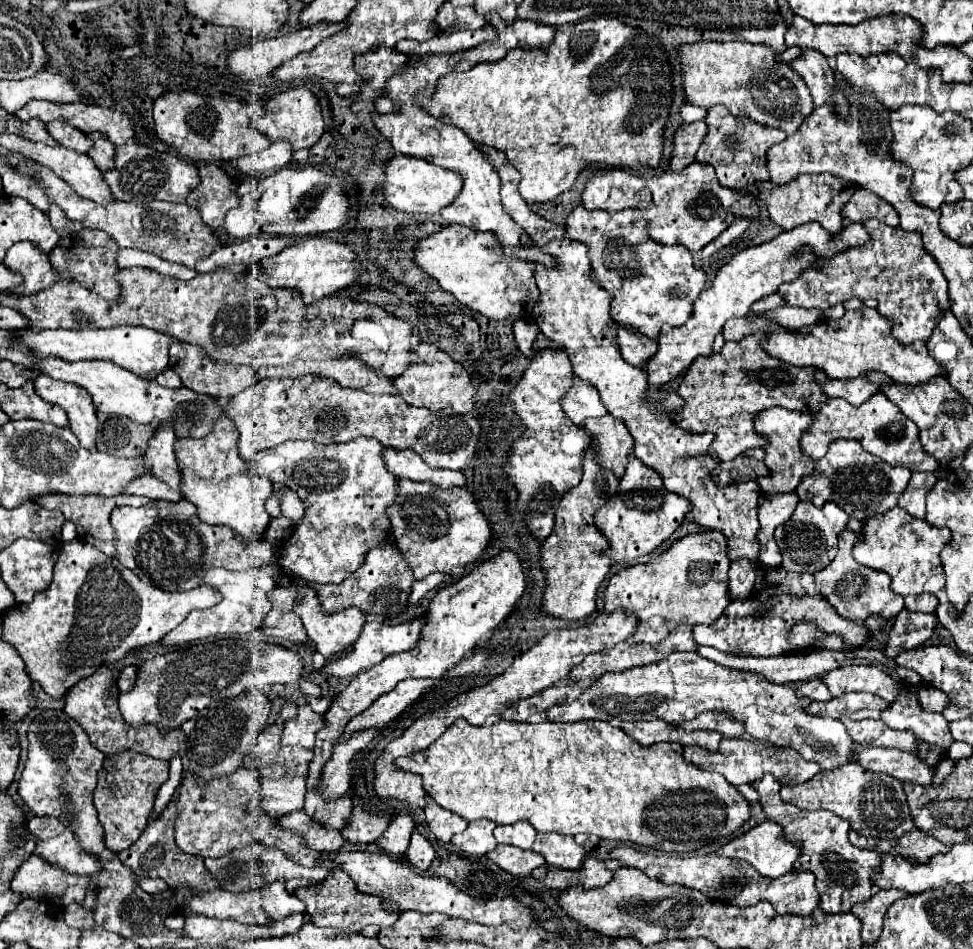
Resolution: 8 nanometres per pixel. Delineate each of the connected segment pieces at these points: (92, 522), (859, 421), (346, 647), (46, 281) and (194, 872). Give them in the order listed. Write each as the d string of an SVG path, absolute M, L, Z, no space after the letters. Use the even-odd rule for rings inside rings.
M44 493L34 499L42 507L58 507L68 521L72 521L78 529L78 539L88 541L96 549L100 549L104 555L114 557L114 543L112 543L112 527L110 527L110 511L120 505L130 507L144 507L150 499L146 497L132 497L132 495L116 495L116 497L104 497L104 495L64 495L64 493Z
M884 393L872 395L860 407L852 407L844 399L828 399L826 407L822 407L820 417L814 419L812 427L802 435L800 445L808 457L822 459L826 455L830 443L840 437L860 441L868 453L884 459L890 465L904 465L910 471L932 471L932 473L940 469L938 459L930 457L922 449L916 423L910 421L898 407L894 407L894 403L890 403Z
M302 587L298 595L294 611L300 615L310 639L316 643L316 651L326 659L350 653L366 623L362 611L356 607L350 607L350 611L342 611L340 615L322 615L314 591L306 591L306 587Z
M30 241L14 243L6 251L2 263L12 271L24 275L24 283L16 289L10 289L10 293L30 295L54 285L54 269L48 261L48 255L44 251L38 251L38 247L34 247Z
M174 799L168 803L168 807L154 819L148 823L146 831L140 835L140 839L118 853L118 857L122 859L122 863L126 863L128 867L132 867L132 871L140 877L158 877L158 879L164 879L170 887L178 887L178 885L188 885L196 891L202 891L202 893L208 893L208 891L214 891L220 887L220 883L212 877L212 873L204 867L204 863L200 863L202 859L198 859L196 855L188 855L184 853L176 841L174 841L174 819L178 815L178 809L176 809L176 803Z

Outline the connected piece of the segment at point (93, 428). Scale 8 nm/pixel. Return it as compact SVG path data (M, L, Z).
M38 375L34 387L42 399L60 405L68 413L68 425L72 433L78 437L80 445L92 449L96 445L98 433L98 417L90 393L82 387L74 387L72 383L62 383L56 379L48 379L48 375Z

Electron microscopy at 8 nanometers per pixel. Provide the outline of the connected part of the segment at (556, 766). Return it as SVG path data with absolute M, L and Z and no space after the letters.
M458 719L454 727L448 727L446 733L432 743L426 751L414 753L412 757L399 757L396 765L418 773L424 779L426 793L444 809L464 817L466 821L476 821L480 817L492 819L496 823L514 823L514 821L528 821L536 831L542 833L562 833L562 835L596 835L602 839L614 839L614 841L630 841L638 845L650 845L652 849L658 851L668 851L668 853L686 853L686 851L698 851L708 843L714 843L722 837L728 837L736 833L748 819L750 819L750 803L740 795L740 791L730 785L720 773L710 773L704 769L698 769L690 763L684 761L684 747L680 743L658 743L644 747L636 743L630 735L626 735L622 729L610 725L610 723L554 723L554 721L544 721L544 723L514 723L514 721L498 721L494 725L480 725L472 727L464 719Z

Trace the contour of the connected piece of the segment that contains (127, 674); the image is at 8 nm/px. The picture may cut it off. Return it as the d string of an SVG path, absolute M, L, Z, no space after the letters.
M126 667L120 673L117 679L117 685L120 692L130 691L136 682L138 669L136 667Z

